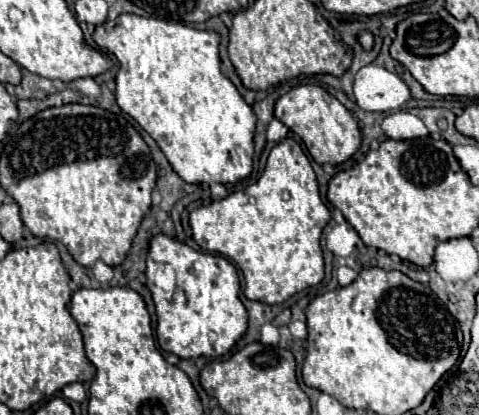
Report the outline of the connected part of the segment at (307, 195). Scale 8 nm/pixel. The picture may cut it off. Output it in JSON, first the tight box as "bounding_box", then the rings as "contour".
{"bounding_box":[190,138,330,304],"contour":[[[286,138],[276,144],[268,156],[268,164],[260,176],[260,180],[248,190],[235,191],[222,200],[212,202],[210,206],[202,206],[190,212],[190,226],[196,244],[204,252],[220,254],[234,264],[240,266],[246,278],[248,300],[256,300],[262,304],[280,304],[288,300],[292,294],[302,292],[310,286],[316,286],[324,278],[324,256],[320,248],[320,236],[326,224],[330,222],[330,210],[324,206],[318,190],[316,174],[306,158],[304,150],[294,138]]]}

